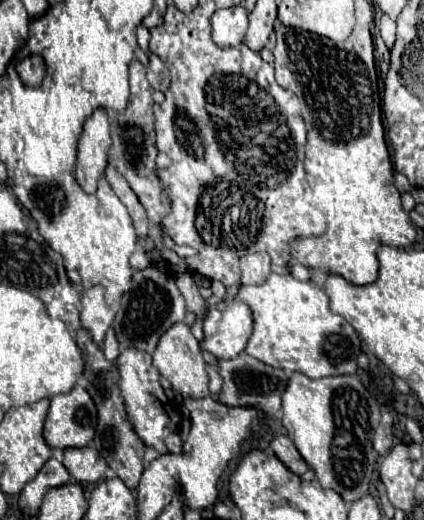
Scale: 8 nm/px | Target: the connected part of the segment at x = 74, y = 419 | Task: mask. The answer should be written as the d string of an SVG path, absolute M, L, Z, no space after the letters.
M73 387L67 395L55 395L45 419L45 441L57 449L85 447L95 435L95 417L95 403L83 387Z

